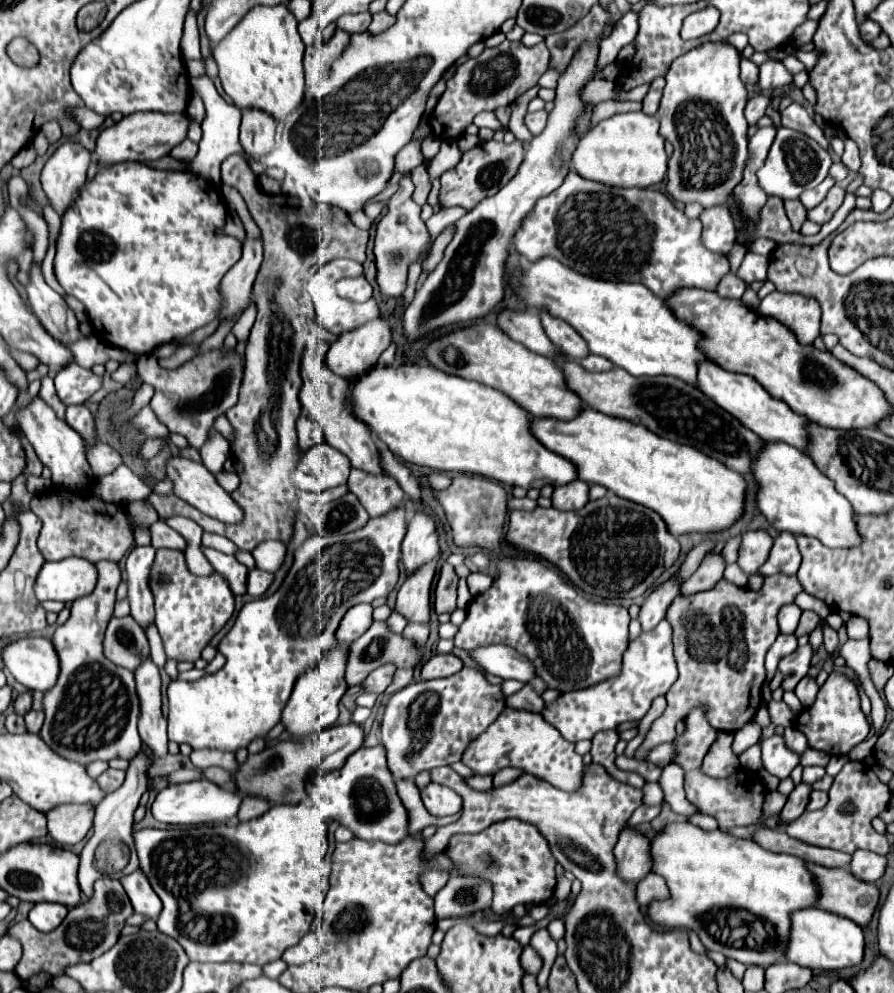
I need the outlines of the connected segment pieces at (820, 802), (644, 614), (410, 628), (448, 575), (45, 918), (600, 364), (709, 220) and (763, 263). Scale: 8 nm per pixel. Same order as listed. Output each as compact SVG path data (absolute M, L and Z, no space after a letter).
M812 791L812 793L810 793L810 801L808 801L806 811L822 809L826 803L828 803L828 793L824 793L824 791Z
M670 579L666 583L662 583L654 593L650 593L650 597L642 605L640 617L638 617L642 623L642 631L650 631L664 619L672 599L678 595L678 587L680 587L680 583L676 579Z
M408 623L404 629L404 635L410 637L412 641L416 641L416 645L420 645L420 643L426 643L428 631L430 631L428 623Z
M450 563L442 565L440 579L436 585L436 601L434 609L436 613L452 613L456 609L456 587L458 587L458 575Z
M36 903L32 909L30 909L30 915L28 915L28 921L41 932L48 933L66 917L68 909L64 905L58 905L58 903Z
M588 355L588 357L580 359L578 363L580 363L586 371L610 371L610 369L614 367L608 359L598 357L598 355Z
M708 207L702 211L700 221L704 225L704 245L714 253L728 255L728 251L736 243L736 229L728 207Z
M746 253L736 275L740 275L740 279L746 285L750 285L752 281L766 281L766 267L768 267L768 257Z

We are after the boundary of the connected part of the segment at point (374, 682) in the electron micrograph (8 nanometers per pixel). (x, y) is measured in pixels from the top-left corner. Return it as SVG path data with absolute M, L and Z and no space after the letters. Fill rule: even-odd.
M384 665L384 667L378 667L374 669L362 683L364 691L370 691L370 693L384 693L386 687L392 683L392 677L394 677L394 667L392 665Z

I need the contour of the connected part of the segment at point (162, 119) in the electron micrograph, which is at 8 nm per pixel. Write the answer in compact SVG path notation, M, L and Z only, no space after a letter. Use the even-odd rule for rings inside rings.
M132 113L126 115L120 123L104 129L96 141L96 159L98 165L112 165L122 161L156 161L166 157L178 143L186 139L188 117L180 115L160 115L160 113Z

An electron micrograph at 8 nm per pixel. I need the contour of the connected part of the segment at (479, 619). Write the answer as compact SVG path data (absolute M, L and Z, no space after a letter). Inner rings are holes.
M522 559L522 561L502 561L500 563L500 577L494 581L494 585L482 593L482 595L476 595L470 605L468 605L468 611L466 611L466 621L458 627L458 633L454 637L454 643L456 647L460 649L476 649L476 647L486 647L486 645L508 645L516 651L520 651L520 655L528 657L530 661L536 663L536 669L538 669L538 677L544 679L548 683L550 689L558 689L558 691L576 691L576 689L586 689L586 687L592 687L596 683L602 683L604 679L612 679L616 675L620 675L622 671L622 653L626 651L628 647L628 623L630 623L630 615L628 615L628 609L626 607L620 607L617 604L610 604L609 602L603 601L599 603L592 603L580 589L574 585L570 585L564 575L550 563L542 561L542 559Z

